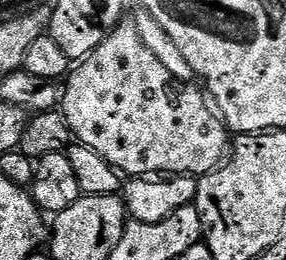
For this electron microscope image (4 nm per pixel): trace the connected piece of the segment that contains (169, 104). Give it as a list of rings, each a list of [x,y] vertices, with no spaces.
[[[127,22],[117,24],[113,31],[109,33],[109,36],[106,37],[89,56],[86,56],[84,60],[80,61],[80,63],[70,71],[64,84],[63,91],[59,96],[59,111],[65,115],[65,121],[67,122],[70,133],[75,137],[76,143],[85,144],[91,150],[95,150],[95,154],[100,154],[102,158],[107,158],[107,162],[111,162],[111,166],[115,166],[117,171],[126,177],[150,177],[158,174],[172,174],[175,176],[186,175],[200,178],[206,176],[208,172],[214,172],[216,168],[220,168],[226,159],[227,149],[231,144],[231,136],[225,127],[225,121],[222,120],[220,115],[211,107],[206,93],[202,91],[196,83],[193,83],[194,85],[184,84],[183,81],[176,80],[176,78],[169,73],[168,66],[141,41],[140,34],[137,33],[131,25],[127,24]]]

